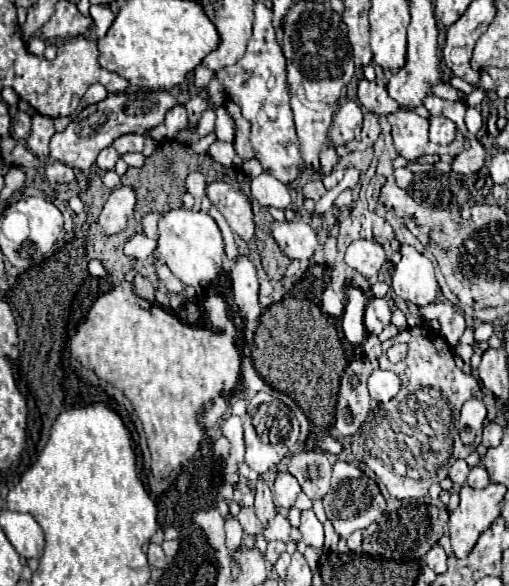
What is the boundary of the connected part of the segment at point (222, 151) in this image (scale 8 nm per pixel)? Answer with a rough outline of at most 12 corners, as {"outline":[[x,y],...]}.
{"outline":[[214,142],[208,150],[221,166],[241,168],[233,144]]}

